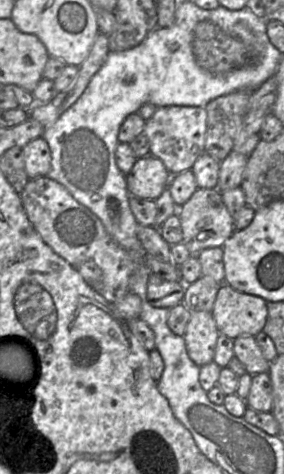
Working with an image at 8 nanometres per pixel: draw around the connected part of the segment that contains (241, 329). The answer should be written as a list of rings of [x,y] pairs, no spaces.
[[[221,284],[211,313],[220,334],[233,340],[240,336],[255,337],[263,331],[267,320],[267,301]]]

